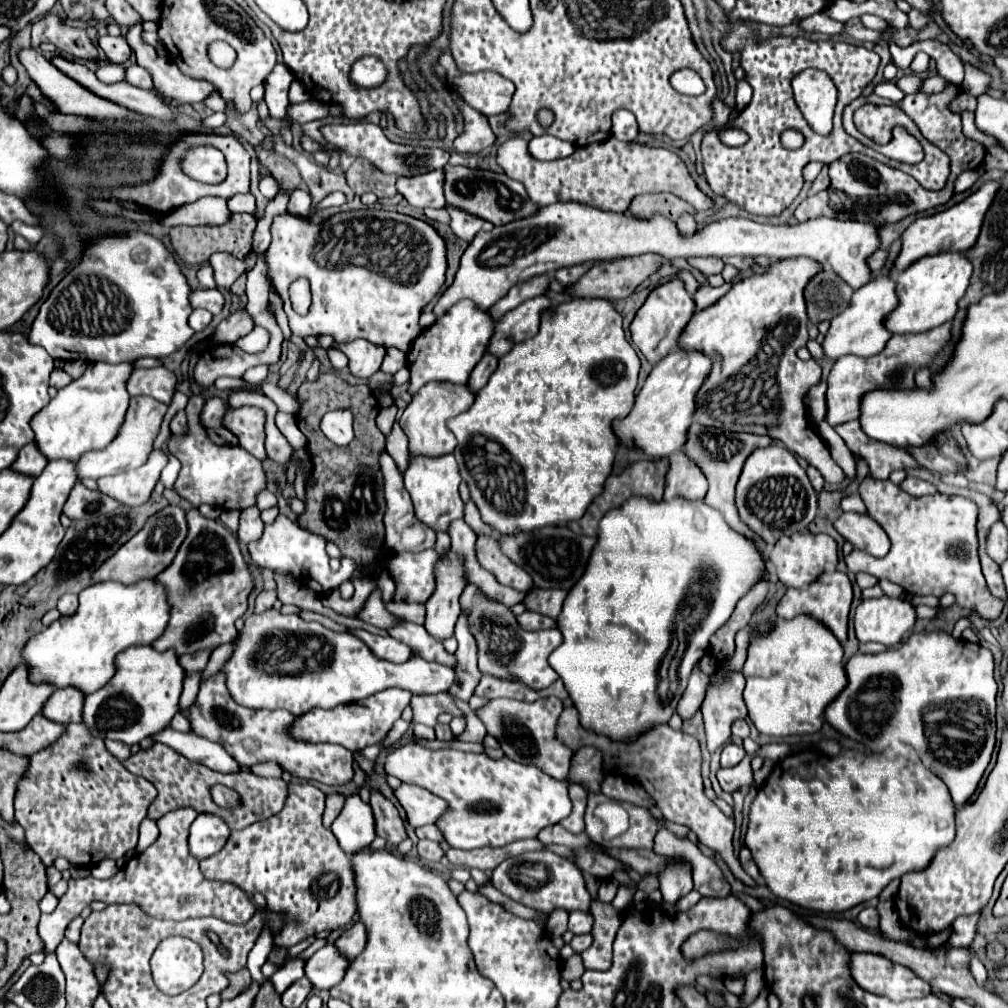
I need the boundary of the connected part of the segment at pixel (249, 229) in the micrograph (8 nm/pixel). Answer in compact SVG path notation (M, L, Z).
M232 213L230 221L220 225L220 227L206 227L206 225L196 225L196 227L174 227L170 229L170 239L172 239L172 251L178 259L190 263L190 265L200 265L204 255L212 255L214 251L226 251L234 257L246 257L252 249L252 233L256 229L256 219L248 213Z

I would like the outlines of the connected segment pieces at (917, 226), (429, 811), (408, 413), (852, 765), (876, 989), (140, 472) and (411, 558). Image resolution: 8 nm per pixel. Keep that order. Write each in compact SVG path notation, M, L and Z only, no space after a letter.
M986 181L976 193L972 193L958 205L954 205L942 213L914 221L902 235L902 251L896 259L896 269L906 269L910 263L914 263L926 255L934 255L934 253L942 253L942 251L962 251L962 253L968 251L976 243L976 237L980 235L984 213L988 211L988 205L992 205L992 197L996 197L996 189L1000 189L998 181Z
M400 785L394 791L398 803L404 807L406 811L406 819L408 823L416 829L422 825L430 825L434 823L446 809L446 801L432 795L430 791L416 787L416 785Z
M432 381L428 385L424 385L424 389L420 389L420 393L414 393L410 405L404 409L404 413L400 417L400 425L410 439L410 455L440 457L440 455L452 453L456 447L456 437L448 429L446 421L450 417L464 413L472 403L474 403L474 393L468 389L468 383L452 385L452 383Z
M896 743L892 747L888 747L884 753L858 753L858 751L850 751L844 749L840 751L840 755L836 757L826 757L820 753L800 753L800 755L788 755L786 759L782 759L780 763L776 763L772 767L770 777L766 779L766 783L762 785L762 789L758 791L758 795L754 797L752 805L750 805L750 815L748 815L748 829L744 835L744 845L750 849L752 859L756 861L768 889L784 901L790 901L802 909L810 909L810 911L822 911L822 913L830 913L830 911L846 911L858 903L864 903L868 899L874 899L882 893L882 889L896 877L902 877L910 871L920 871L924 869L934 853L942 847L948 845L954 839L954 803L950 799L950 793L946 789L946 785L932 773L928 771L922 761L918 759L916 751L910 745L904 743Z
M852 953L850 971L854 981L876 995L892 1001L922 999L932 993L932 987L912 969L876 953Z
M152 451L150 459L138 469L112 477L100 477L98 491L124 505L142 505L150 499L150 493L160 479L160 471L166 465L166 459L168 457L164 451Z
M434 549L422 553L402 553L390 557L388 569L396 583L396 603L426 603L434 593L434 565L438 553Z

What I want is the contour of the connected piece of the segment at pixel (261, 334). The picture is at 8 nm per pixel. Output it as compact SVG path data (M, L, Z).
M255 326L252 333L248 333L246 337L242 337L240 341L236 341L234 345L240 347L246 353L262 352L268 345L270 335L266 329L260 326Z

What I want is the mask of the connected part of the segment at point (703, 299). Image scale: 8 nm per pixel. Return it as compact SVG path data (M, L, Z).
M726 282L722 286L716 288L710 285L700 287L696 293L692 295L692 299L694 299L694 303L696 303L696 311L706 309L708 305L715 303L731 289L732 285L732 283Z

